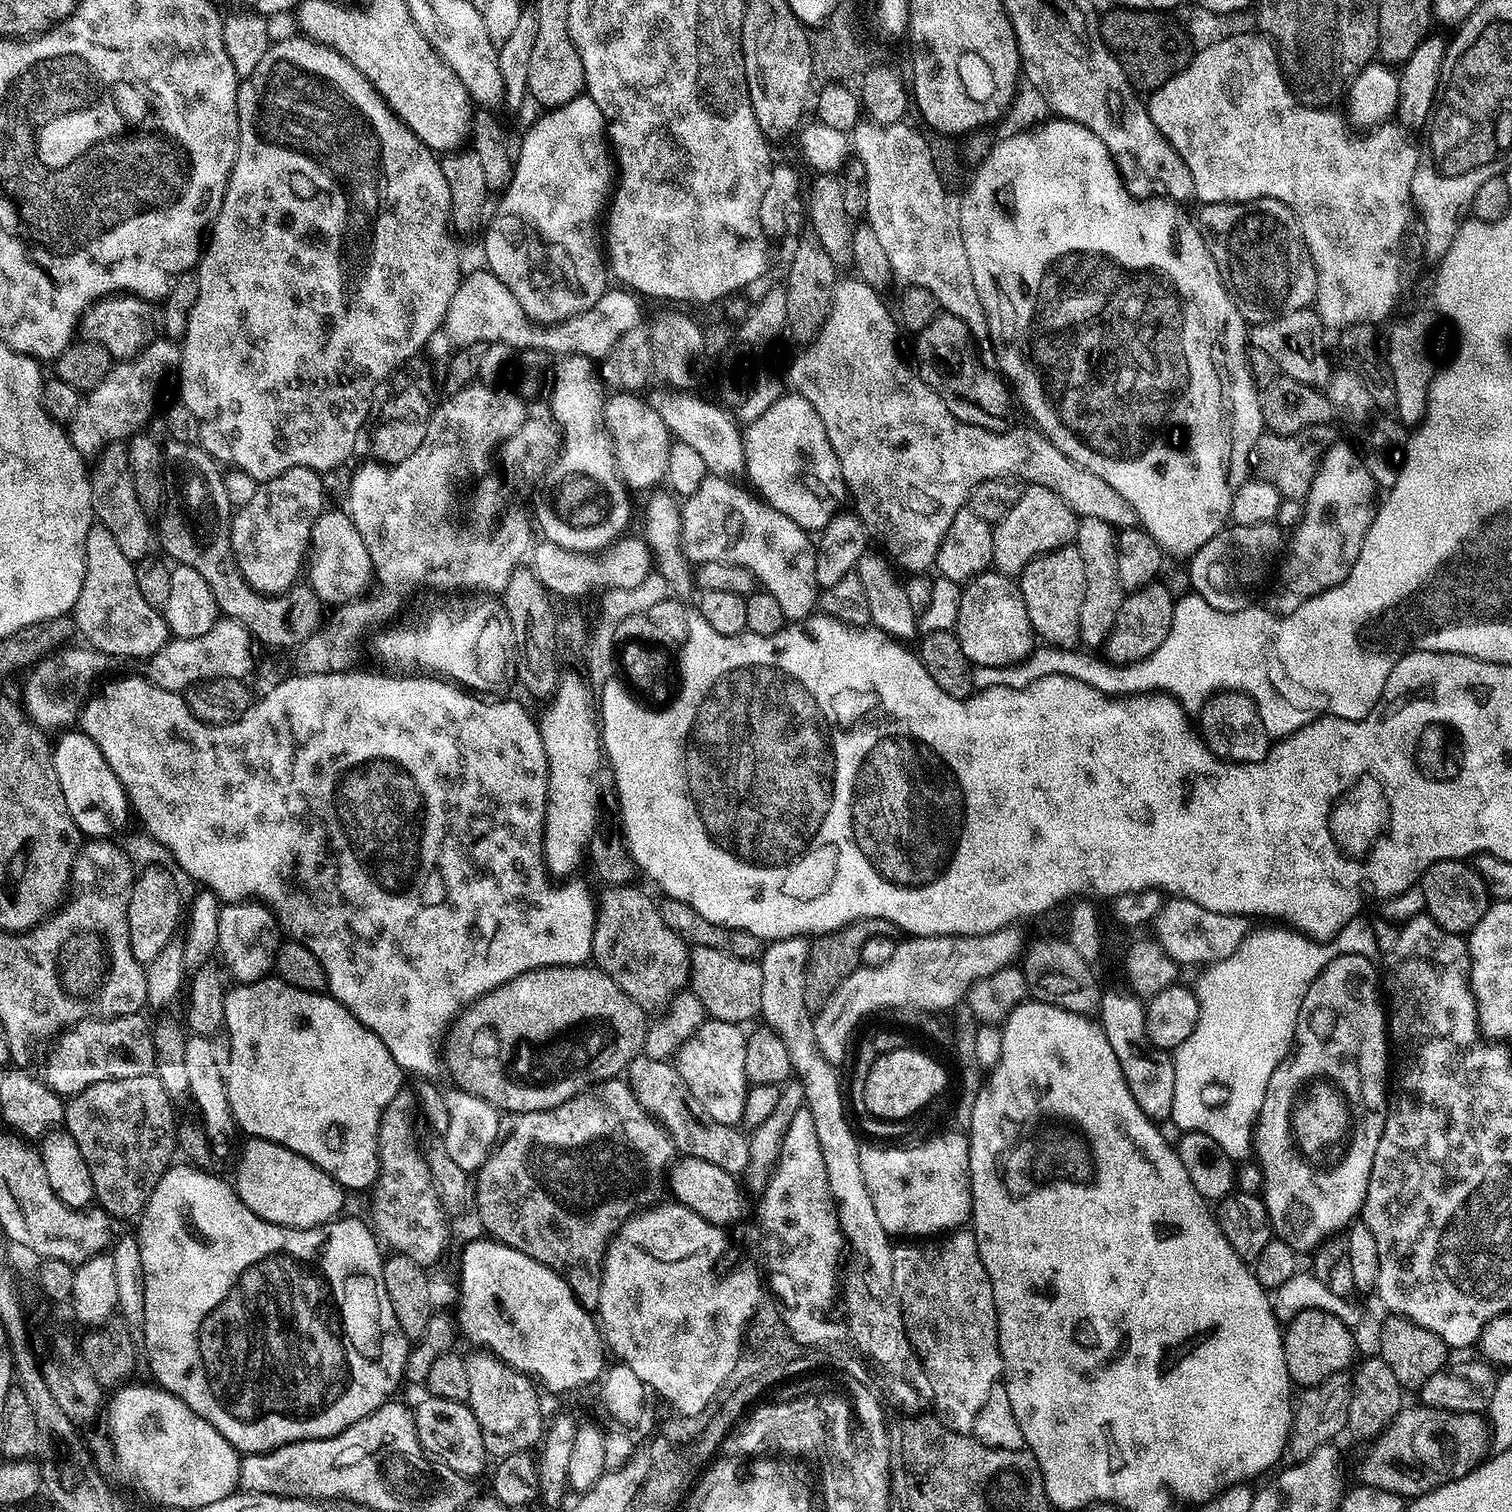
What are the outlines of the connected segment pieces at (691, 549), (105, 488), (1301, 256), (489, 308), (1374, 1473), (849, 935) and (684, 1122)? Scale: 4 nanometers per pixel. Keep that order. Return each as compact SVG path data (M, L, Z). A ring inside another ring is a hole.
M709 474L698 490L683 501L684 555L694 564L726 562L742 566L765 591L774 594L787 621L805 621L815 611L820 593L811 535L749 489L746 491L735 484L729 477Z
M127 443L107 444L95 464L96 472L94 468L90 476L92 482L92 511L95 519L102 526L106 526L106 530L110 530L114 543L120 547L122 554L126 554L126 558L130 558L134 562L143 560L145 556L153 551L154 524L153 521L152 524L148 521L151 520L149 513L144 511L142 502L136 493Z
M1274 198L1247 200L1231 209L1232 216L1224 216L1225 209L1218 204L1200 204L1198 227L1214 262L1222 265L1224 285L1242 318L1249 325L1273 320L1283 312L1313 307L1316 298L1316 267L1310 258L1306 238L1298 218L1282 202Z
M481 270L469 276L467 273L461 279L454 298L450 298L450 308L446 310L442 323L442 336L444 334L448 339L452 350L459 350L470 343L505 344L513 350L548 351L556 358L588 356L593 362L600 362L600 359L604 360L611 353L622 334L626 330L634 330L642 320L641 301L631 291L619 291L604 292L602 298L590 306L590 310L559 320L557 324L533 326L518 306L514 294L510 294L510 290L493 272Z
M1417 1406L1400 1409L1393 1421L1380 1436L1371 1441L1368 1457L1360 1468L1360 1476L1365 1485L1378 1490L1394 1492L1405 1498L1424 1496L1432 1488L1454 1482L1470 1474L1490 1455L1490 1424L1481 1413L1451 1412L1450 1409Z
M870 918L856 920L847 924L839 932L826 932L811 941L808 950L808 961L804 971L804 1001L809 1010L819 1010L832 997L837 986L845 980L854 969L861 967L860 955L862 946L870 942L870 938L881 936L896 940L898 929L886 918Z
M643 1054L634 1057L626 1069L626 1083L641 1107L668 1132L677 1153L702 1158L702 1162L711 1162L713 1166L722 1166L722 1170L735 1177L745 1171L749 1137L740 1133L739 1127L714 1122L714 1118L702 1110L702 1102L690 1094L686 1082L682 1082L668 1060L655 1060Z

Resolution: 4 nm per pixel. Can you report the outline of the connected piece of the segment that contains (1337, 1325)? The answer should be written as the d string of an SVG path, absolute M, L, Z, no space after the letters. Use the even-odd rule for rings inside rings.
M1304 1310L1292 1320L1287 1321L1283 1329L1284 1357L1286 1358L1286 1370L1293 1385L1309 1386L1326 1381L1331 1375L1339 1372L1347 1373L1353 1367L1352 1359L1356 1356L1356 1340L1352 1337L1353 1329L1339 1320L1334 1314L1322 1310Z

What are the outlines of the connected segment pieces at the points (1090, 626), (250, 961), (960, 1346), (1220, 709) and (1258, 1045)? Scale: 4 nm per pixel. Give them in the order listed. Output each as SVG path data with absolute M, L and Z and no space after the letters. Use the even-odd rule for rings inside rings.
M1083 518L1076 525L1074 547L1082 554L1082 566L1086 570L1086 599L1082 602L1079 643L1088 650L1099 649L1108 639L1126 595L1122 582L1118 582L1117 535L1117 529L1098 518Z
M228 902L223 905L218 914L218 956L224 959L223 967L228 967L227 975L233 976L236 984L253 984L256 980L265 979L273 971L278 947L278 925L276 918L268 908L259 902Z
M956 1230L951 1234L941 1235L939 1238L928 1238L923 1242L904 1242L901 1246L892 1249L892 1278L896 1297L900 1303L900 1313L904 1319L904 1329L912 1343L912 1349L918 1354L926 1374L930 1378L930 1386L934 1386L934 1394L930 1397L931 1403L936 1403L935 1415L950 1430L971 1433L974 1418L978 1418L978 1410L990 1395L990 1386L994 1386L1001 1379L1004 1370L1004 1359L1000 1353L1000 1339L998 1338L998 1318L994 1306L994 1290L990 1286L990 1274L986 1274L986 1266L982 1266L982 1258L978 1254L976 1235L970 1230Z
M1221 690L1205 702L1198 713L1198 735L1209 750L1220 760L1231 760L1234 764L1257 764L1266 758L1270 737L1264 728L1256 703L1239 690Z
M1361 914L1350 918L1350 922L1346 922L1346 926L1342 926L1342 930L1338 930L1338 934L1333 940L1323 942L1312 940L1308 936L1287 926L1264 926L1268 928L1260 928L1257 932L1256 929L1249 931L1244 941L1238 946L1238 950L1234 950L1234 954L1230 954L1230 958L1226 958L1217 964L1209 964L1201 971L1204 973L1201 974L1200 981L1194 984L1196 998L1200 1003L1198 1026L1194 1026L1194 1034L1190 1034L1190 1038L1186 1038L1186 1042L1182 1042L1182 1046L1174 1049L1174 1055L1172 1056L1172 1065L1174 1066L1174 1106L1172 1107L1170 1120L1181 1132L1201 1132L1209 1136L1209 1138L1214 1138L1214 1142L1218 1142L1220 1146L1224 1144L1254 1144L1256 1119L1262 1110L1262 1098L1266 1094L1266 1086L1270 1082L1270 1074L1274 1074L1276 1067L1292 1051L1292 1045L1296 1039L1298 1014L1302 1010L1302 1002L1306 998L1306 994L1310 990L1314 978L1318 978L1320 971L1338 959L1347 957L1375 957L1376 932L1372 929L1372 924L1367 920L1366 916Z

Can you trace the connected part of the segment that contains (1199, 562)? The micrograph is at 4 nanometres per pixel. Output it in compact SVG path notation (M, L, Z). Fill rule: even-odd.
M1274 522L1225 527L1189 559L1190 582L1193 586L1191 589L1204 598L1208 605L1224 613L1234 613L1251 607L1255 601L1254 596L1279 559L1284 546L1282 536L1283 529Z

